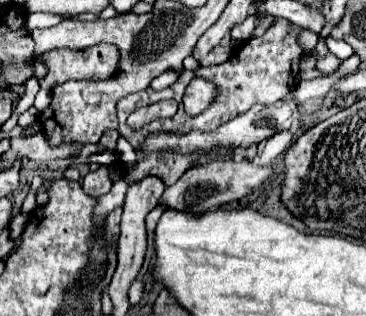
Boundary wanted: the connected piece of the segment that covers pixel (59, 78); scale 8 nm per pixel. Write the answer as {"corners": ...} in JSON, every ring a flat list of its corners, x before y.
{"corners":[[95,44,85,50,51,50,45,54,47,76,41,80,41,88,51,90,55,84,63,84,67,80,107,80,117,72,119,50,113,44]]}

